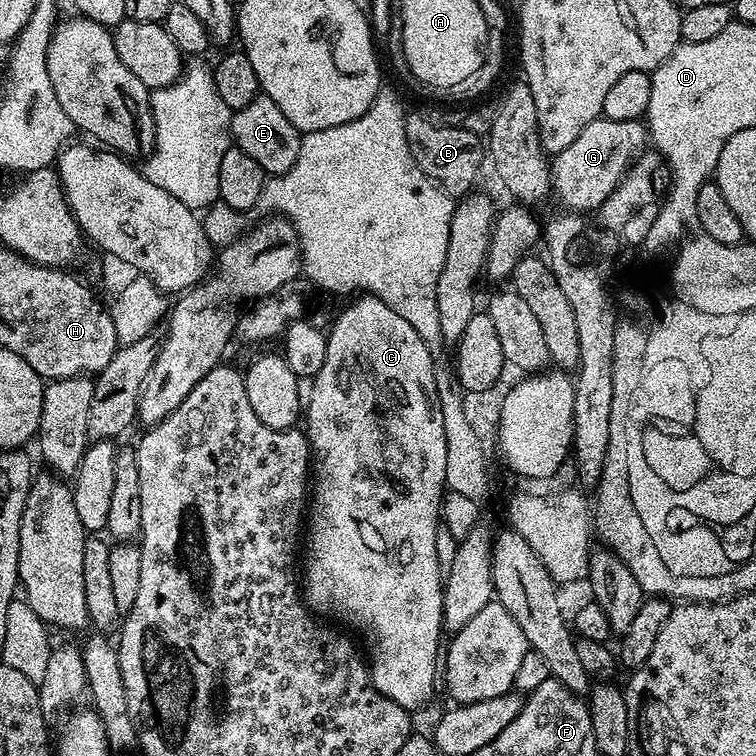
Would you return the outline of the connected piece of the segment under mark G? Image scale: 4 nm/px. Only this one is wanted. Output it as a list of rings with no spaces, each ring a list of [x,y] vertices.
[[[606,120],[590,122],[566,150],[551,157],[551,195],[564,203],[567,211],[577,214],[595,213],[618,185],[634,157],[649,143],[647,127],[640,120]]]

